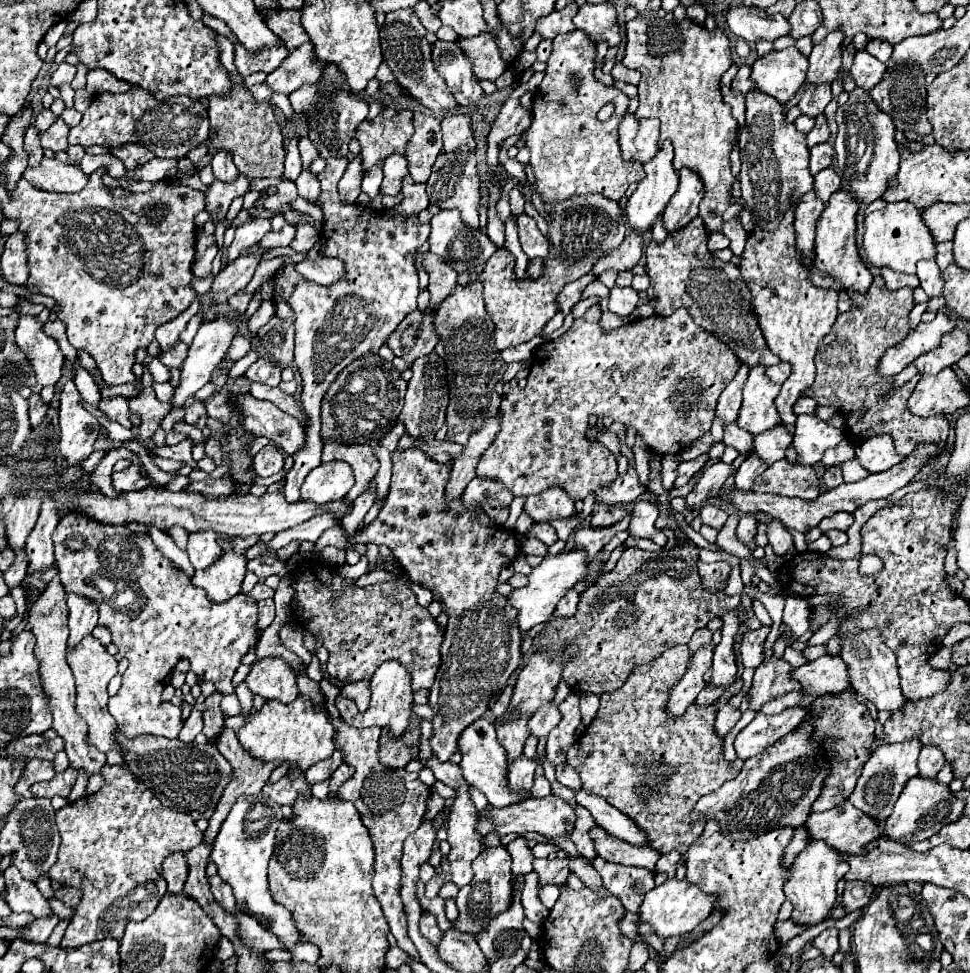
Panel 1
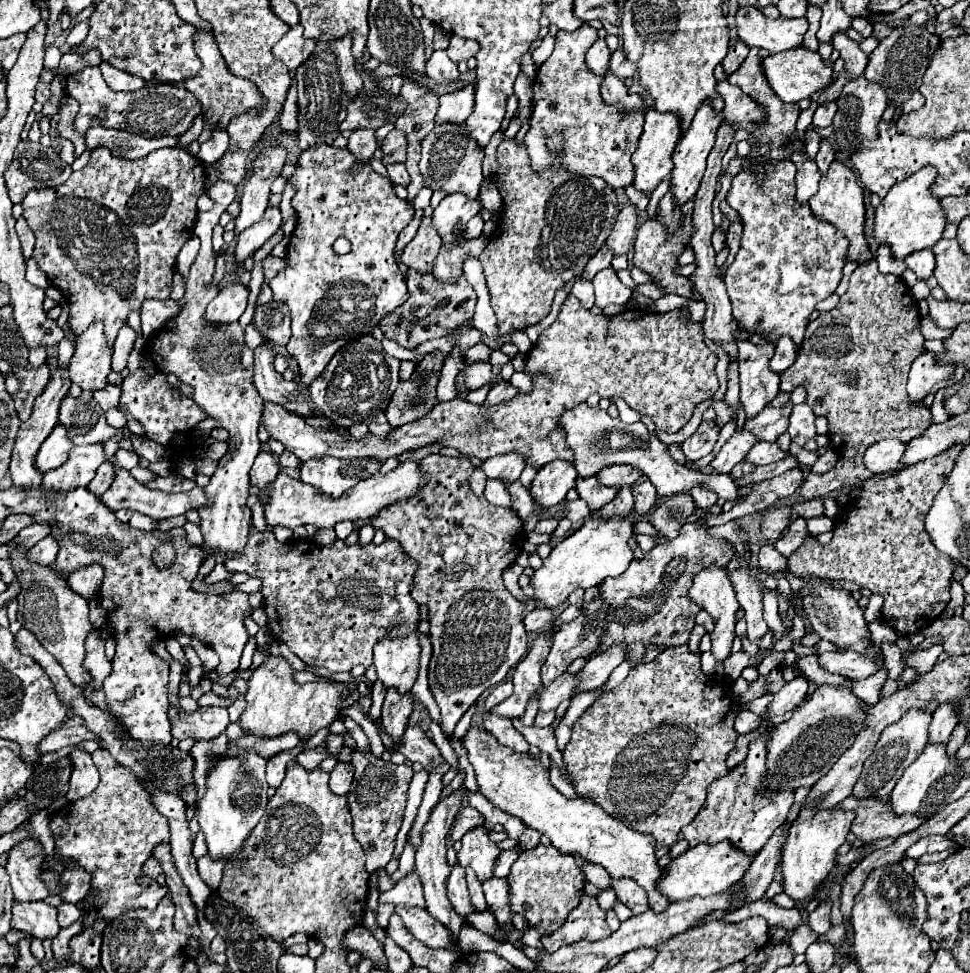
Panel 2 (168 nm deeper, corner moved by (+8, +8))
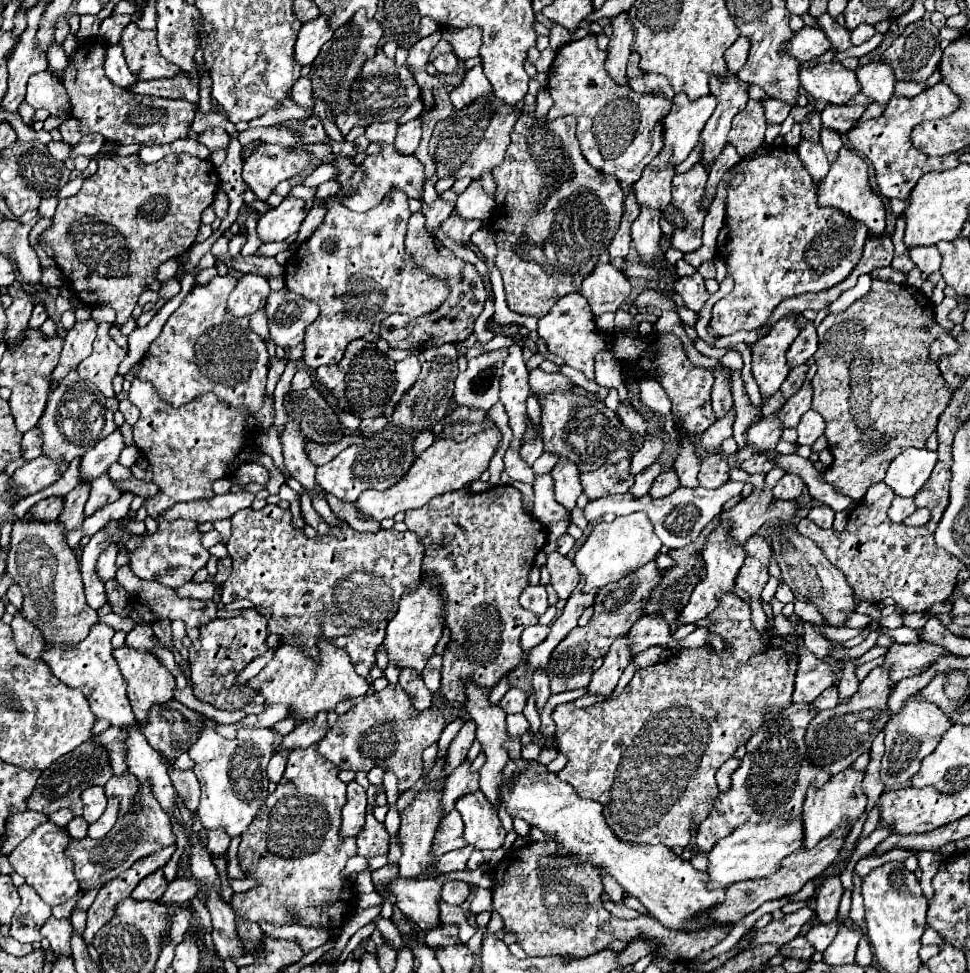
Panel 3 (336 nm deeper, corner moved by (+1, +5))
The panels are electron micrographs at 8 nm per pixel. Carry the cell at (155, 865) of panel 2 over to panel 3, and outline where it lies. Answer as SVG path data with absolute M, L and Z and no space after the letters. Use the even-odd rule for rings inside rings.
M158 869L156 873L144 877L136 885L136 889L130 893L130 897L134 901L158 901L164 895L166 887L168 887L168 883L166 883L166 879L162 875L162 869Z

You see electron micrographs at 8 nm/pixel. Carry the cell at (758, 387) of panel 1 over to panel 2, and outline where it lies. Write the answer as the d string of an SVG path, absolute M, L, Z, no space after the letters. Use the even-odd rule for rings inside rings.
M739 342L739 382L741 382L741 406L747 418L755 418L777 394L779 374L769 370L769 358L773 356L773 344L751 344Z

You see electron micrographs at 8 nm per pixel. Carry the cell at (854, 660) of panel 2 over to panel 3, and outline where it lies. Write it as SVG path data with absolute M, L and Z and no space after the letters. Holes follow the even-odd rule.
M894 643L890 651L886 653L886 663L892 665L892 681L902 681L912 675L924 673L928 667L932 667L938 659L954 655L946 647L938 643L914 643L914 645L898 645Z

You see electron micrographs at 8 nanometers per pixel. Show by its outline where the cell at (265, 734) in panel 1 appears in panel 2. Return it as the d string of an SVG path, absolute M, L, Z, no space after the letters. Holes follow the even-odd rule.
M269 656L251 676L249 690L245 694L247 708L239 718L239 726L259 738L277 738L287 732L295 732L301 740L315 736L321 728L331 726L339 716L343 690L355 690L355 684L337 684L337 682L309 682L297 684L293 678L293 668L281 656Z

